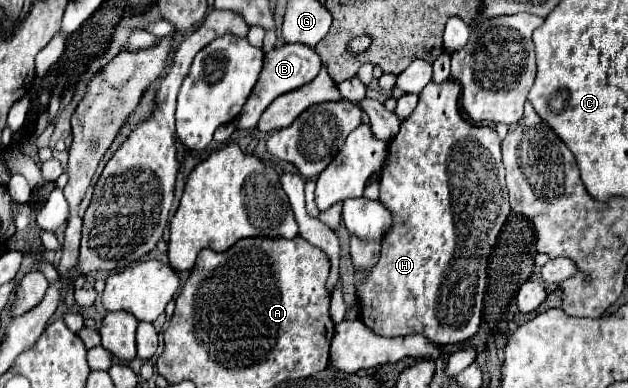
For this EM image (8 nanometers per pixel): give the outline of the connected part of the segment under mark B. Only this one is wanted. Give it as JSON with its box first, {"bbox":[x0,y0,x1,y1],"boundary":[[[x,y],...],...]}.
{"bbox":[236,44,320,130],"boundary":[[[284,44],[280,48],[274,48],[270,52],[266,52],[264,56],[264,68],[260,72],[258,84],[254,86],[254,92],[250,94],[250,100],[246,100],[242,112],[236,118],[236,130],[252,130],[258,124],[258,118],[262,116],[262,112],[272,104],[274,98],[292,92],[304,84],[308,84],[310,80],[316,78],[320,70],[320,60],[318,54],[314,52],[314,48],[306,46],[306,44]]]}

